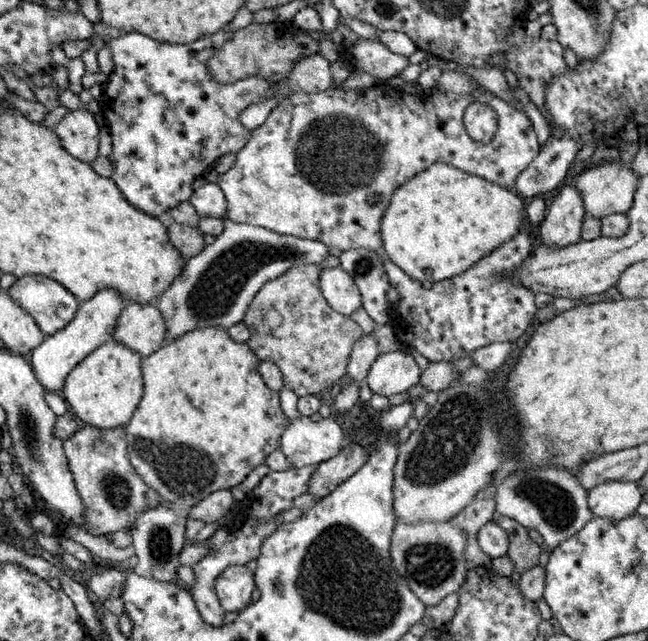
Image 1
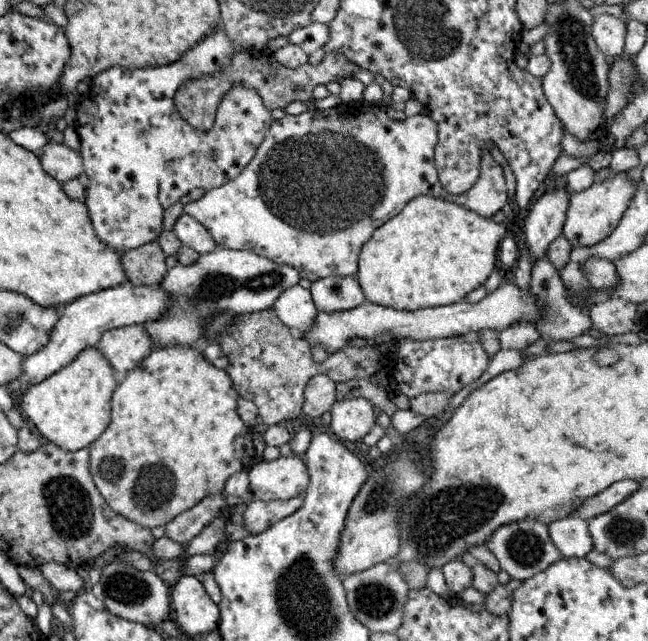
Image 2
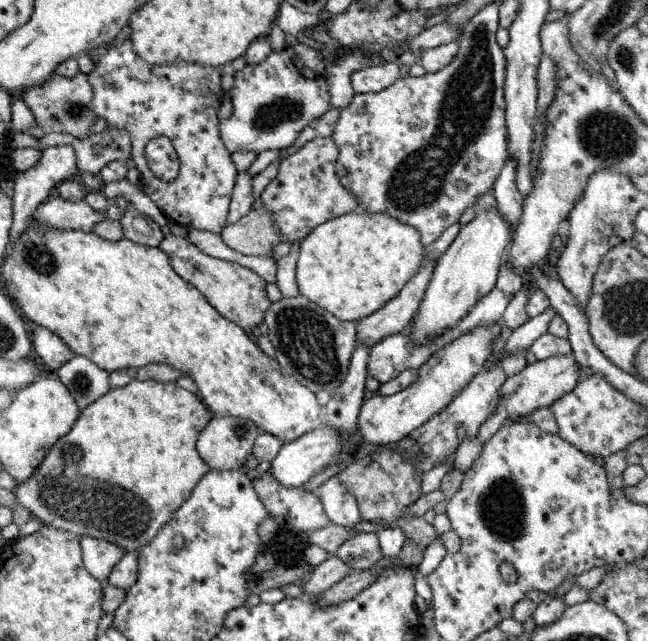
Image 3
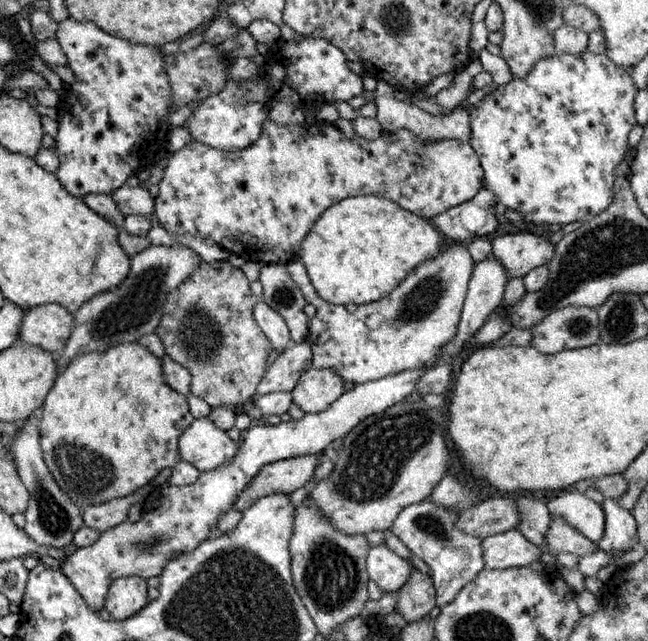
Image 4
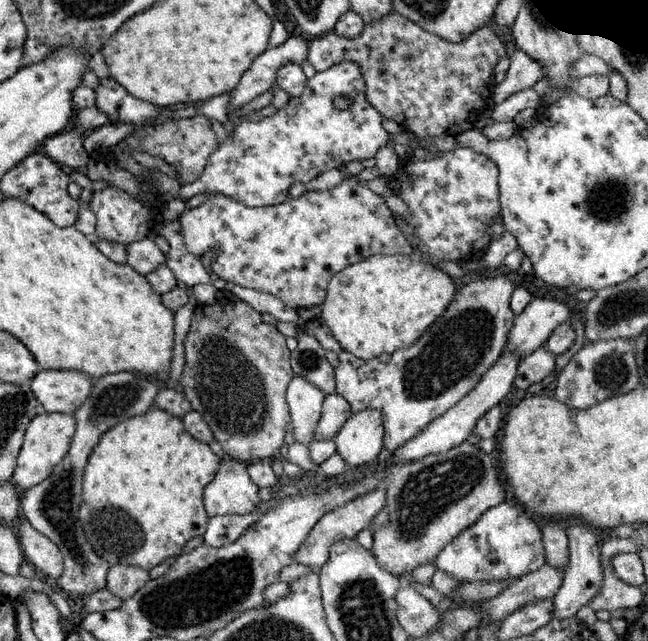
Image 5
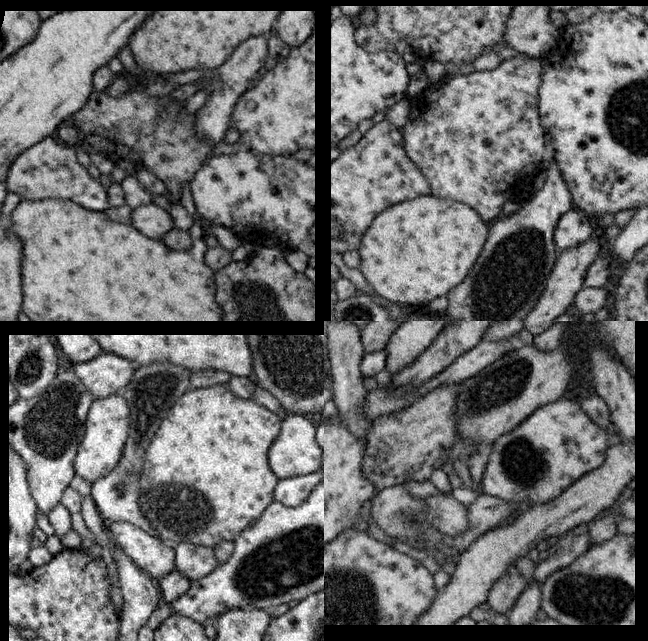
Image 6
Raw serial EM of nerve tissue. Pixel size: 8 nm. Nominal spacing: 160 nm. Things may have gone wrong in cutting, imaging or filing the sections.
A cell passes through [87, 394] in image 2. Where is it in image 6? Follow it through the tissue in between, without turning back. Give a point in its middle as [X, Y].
[107, 422]

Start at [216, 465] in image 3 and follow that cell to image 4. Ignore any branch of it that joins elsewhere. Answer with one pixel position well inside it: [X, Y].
[205, 447]

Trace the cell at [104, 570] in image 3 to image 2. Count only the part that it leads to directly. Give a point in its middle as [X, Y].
[41, 507]

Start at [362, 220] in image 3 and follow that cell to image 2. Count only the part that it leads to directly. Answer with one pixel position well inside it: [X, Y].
[433, 253]

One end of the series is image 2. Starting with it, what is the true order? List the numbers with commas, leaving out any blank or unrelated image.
2, 1, 4, 5, 6, 3

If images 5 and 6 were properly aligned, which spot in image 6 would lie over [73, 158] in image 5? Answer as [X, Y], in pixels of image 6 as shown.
[92, 135]

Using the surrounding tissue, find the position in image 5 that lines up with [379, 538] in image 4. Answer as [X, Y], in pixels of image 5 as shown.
[414, 591]

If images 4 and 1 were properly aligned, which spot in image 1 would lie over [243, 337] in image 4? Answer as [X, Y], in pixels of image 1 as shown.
[323, 321]

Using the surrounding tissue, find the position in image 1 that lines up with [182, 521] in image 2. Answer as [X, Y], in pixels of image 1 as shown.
[220, 496]

